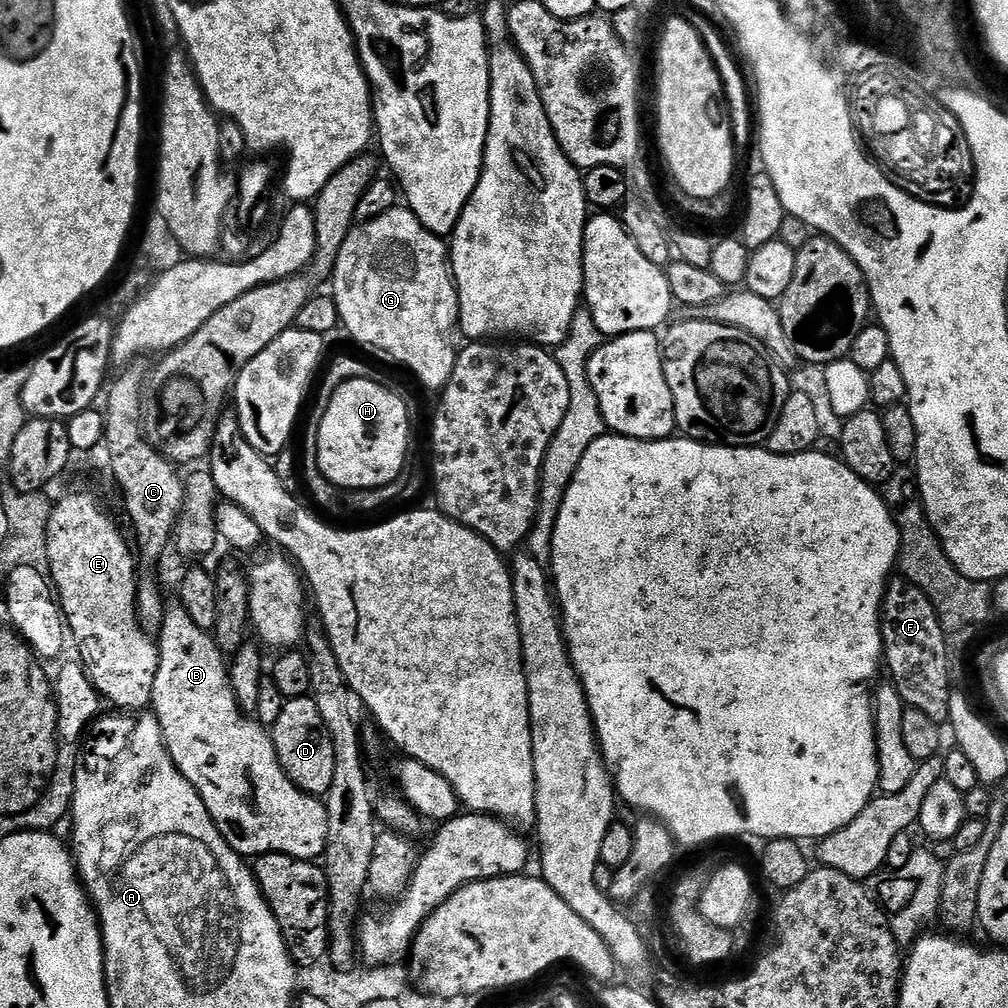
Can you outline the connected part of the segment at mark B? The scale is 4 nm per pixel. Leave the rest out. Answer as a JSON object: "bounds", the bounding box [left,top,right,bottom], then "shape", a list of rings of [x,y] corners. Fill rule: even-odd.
{"bounds":[151,606,327,861],"shape":[[[182,606],[169,607],[158,629],[160,665],[154,678],[151,711],[162,730],[162,738],[174,766],[198,790],[210,818],[235,852],[245,858],[271,852],[315,861],[327,846],[327,806],[319,796],[309,796],[282,770],[269,729],[245,714],[236,703],[229,665],[211,631],[199,628]]]}

